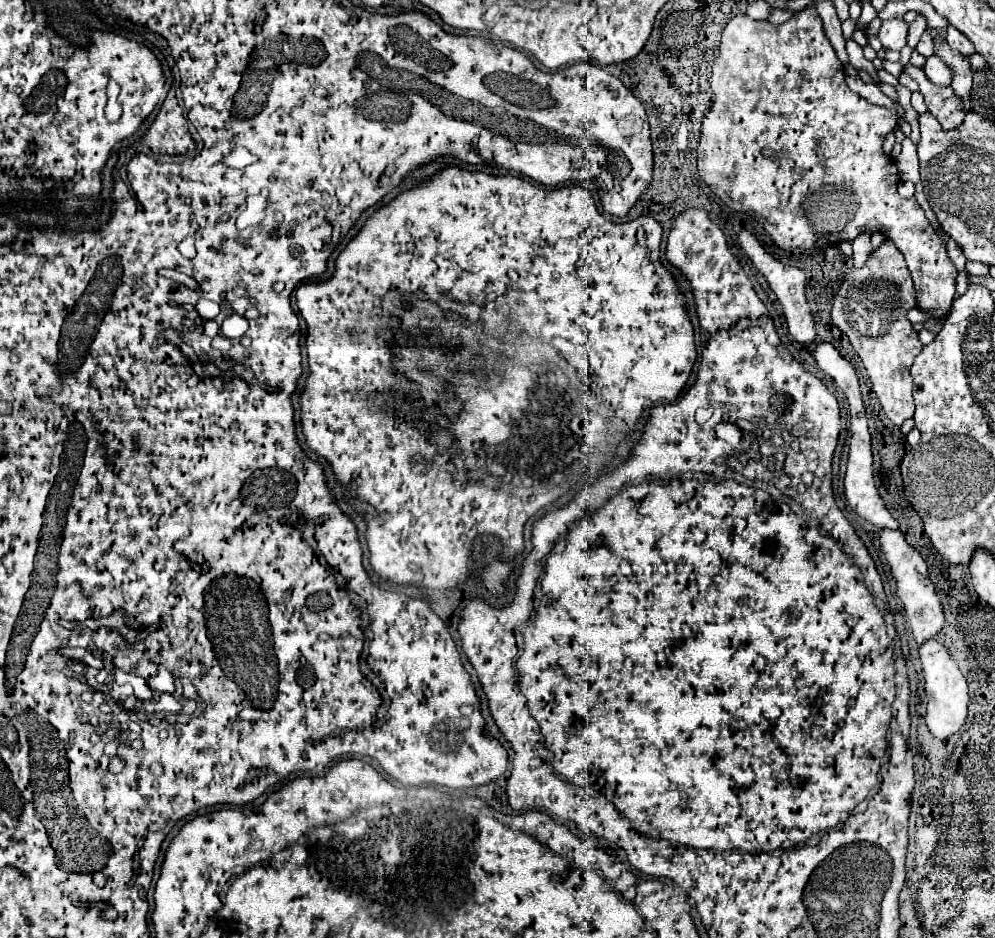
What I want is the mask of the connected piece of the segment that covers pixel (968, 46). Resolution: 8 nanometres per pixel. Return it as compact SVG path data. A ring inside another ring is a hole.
M949 25L949 31L947 31L947 43L951 49L959 51L963 57L971 57L975 51L973 51L973 43L963 37L957 29L953 29L953 25Z

